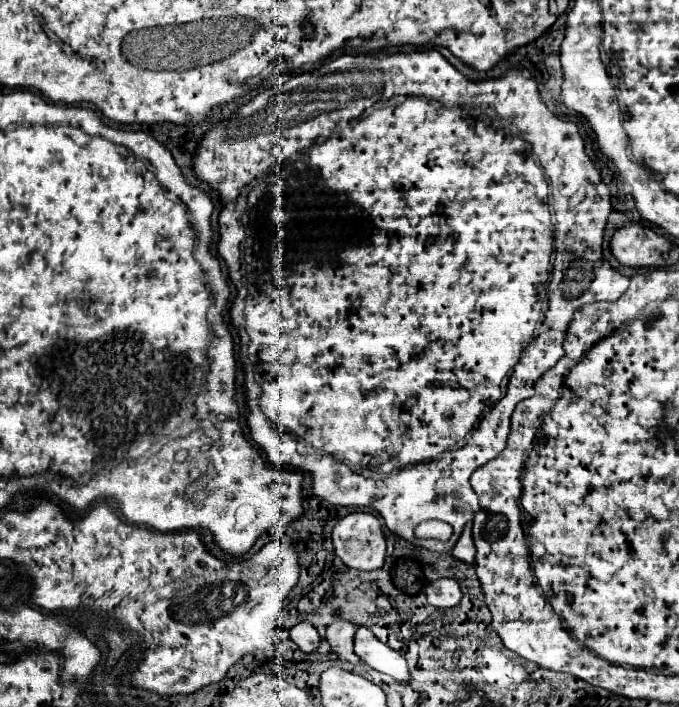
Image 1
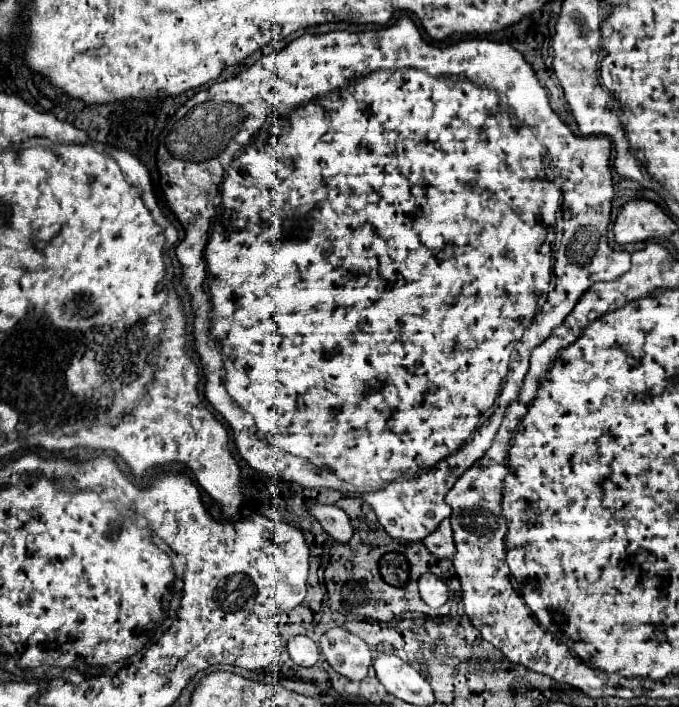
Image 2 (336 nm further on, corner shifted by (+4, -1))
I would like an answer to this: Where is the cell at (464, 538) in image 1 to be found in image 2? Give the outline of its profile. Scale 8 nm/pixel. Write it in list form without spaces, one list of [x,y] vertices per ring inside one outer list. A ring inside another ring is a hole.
[[[444,519],[436,531],[432,531],[432,535],[428,535],[428,539],[422,541],[428,551],[432,551],[432,555],[436,557],[452,557],[456,547],[454,547],[454,539],[452,539],[452,529],[450,529],[450,521]]]

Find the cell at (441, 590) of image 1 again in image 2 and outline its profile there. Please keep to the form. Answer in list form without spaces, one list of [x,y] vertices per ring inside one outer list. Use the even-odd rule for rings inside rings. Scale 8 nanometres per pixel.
[[[424,573],[418,583],[420,583],[422,601],[432,609],[442,607],[452,597],[452,591],[448,589],[448,585],[434,573]]]

